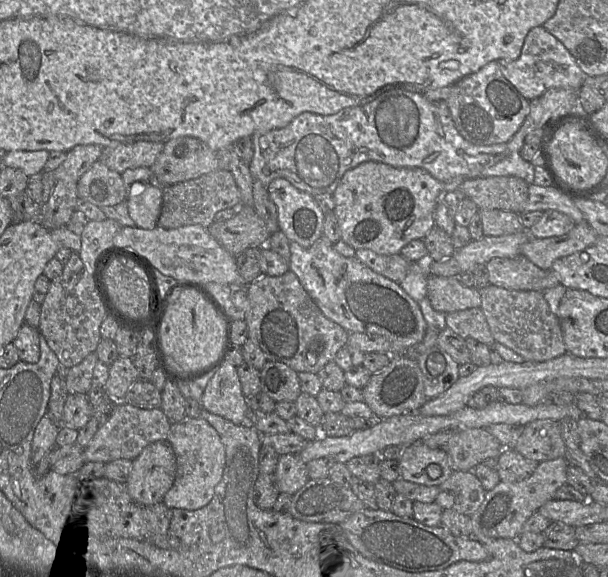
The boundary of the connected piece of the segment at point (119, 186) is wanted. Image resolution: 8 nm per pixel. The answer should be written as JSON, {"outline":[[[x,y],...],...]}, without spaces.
{"outline":[[[95,162],[77,182],[78,197],[98,207],[109,207],[126,200],[121,174],[104,163]]]}

